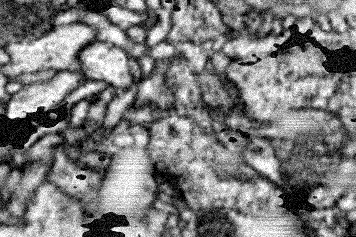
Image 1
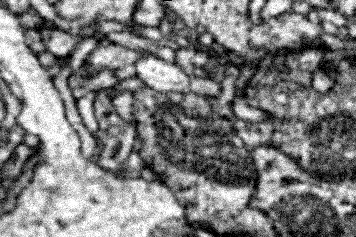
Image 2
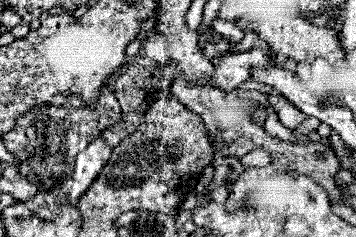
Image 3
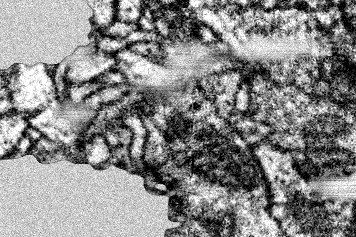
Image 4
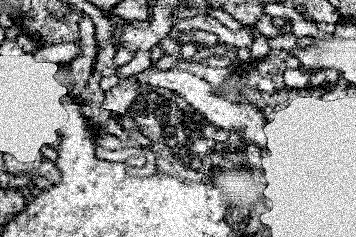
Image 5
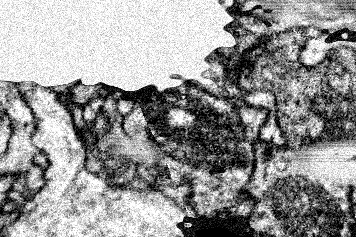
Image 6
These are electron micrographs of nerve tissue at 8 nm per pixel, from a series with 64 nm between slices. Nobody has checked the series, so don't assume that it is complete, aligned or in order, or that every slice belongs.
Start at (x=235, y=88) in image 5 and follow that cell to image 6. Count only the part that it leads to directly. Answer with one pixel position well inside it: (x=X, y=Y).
(x=325, y=113)

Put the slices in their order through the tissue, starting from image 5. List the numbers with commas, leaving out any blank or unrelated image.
5, 6, 2, 4, 3, 1

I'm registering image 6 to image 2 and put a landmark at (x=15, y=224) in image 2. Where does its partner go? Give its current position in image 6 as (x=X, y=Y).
(x=21, y=233)

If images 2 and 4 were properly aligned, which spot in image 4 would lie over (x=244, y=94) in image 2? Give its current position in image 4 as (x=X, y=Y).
(x=247, y=92)

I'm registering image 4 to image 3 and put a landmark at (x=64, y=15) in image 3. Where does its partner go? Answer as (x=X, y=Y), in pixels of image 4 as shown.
(x=284, y=9)

